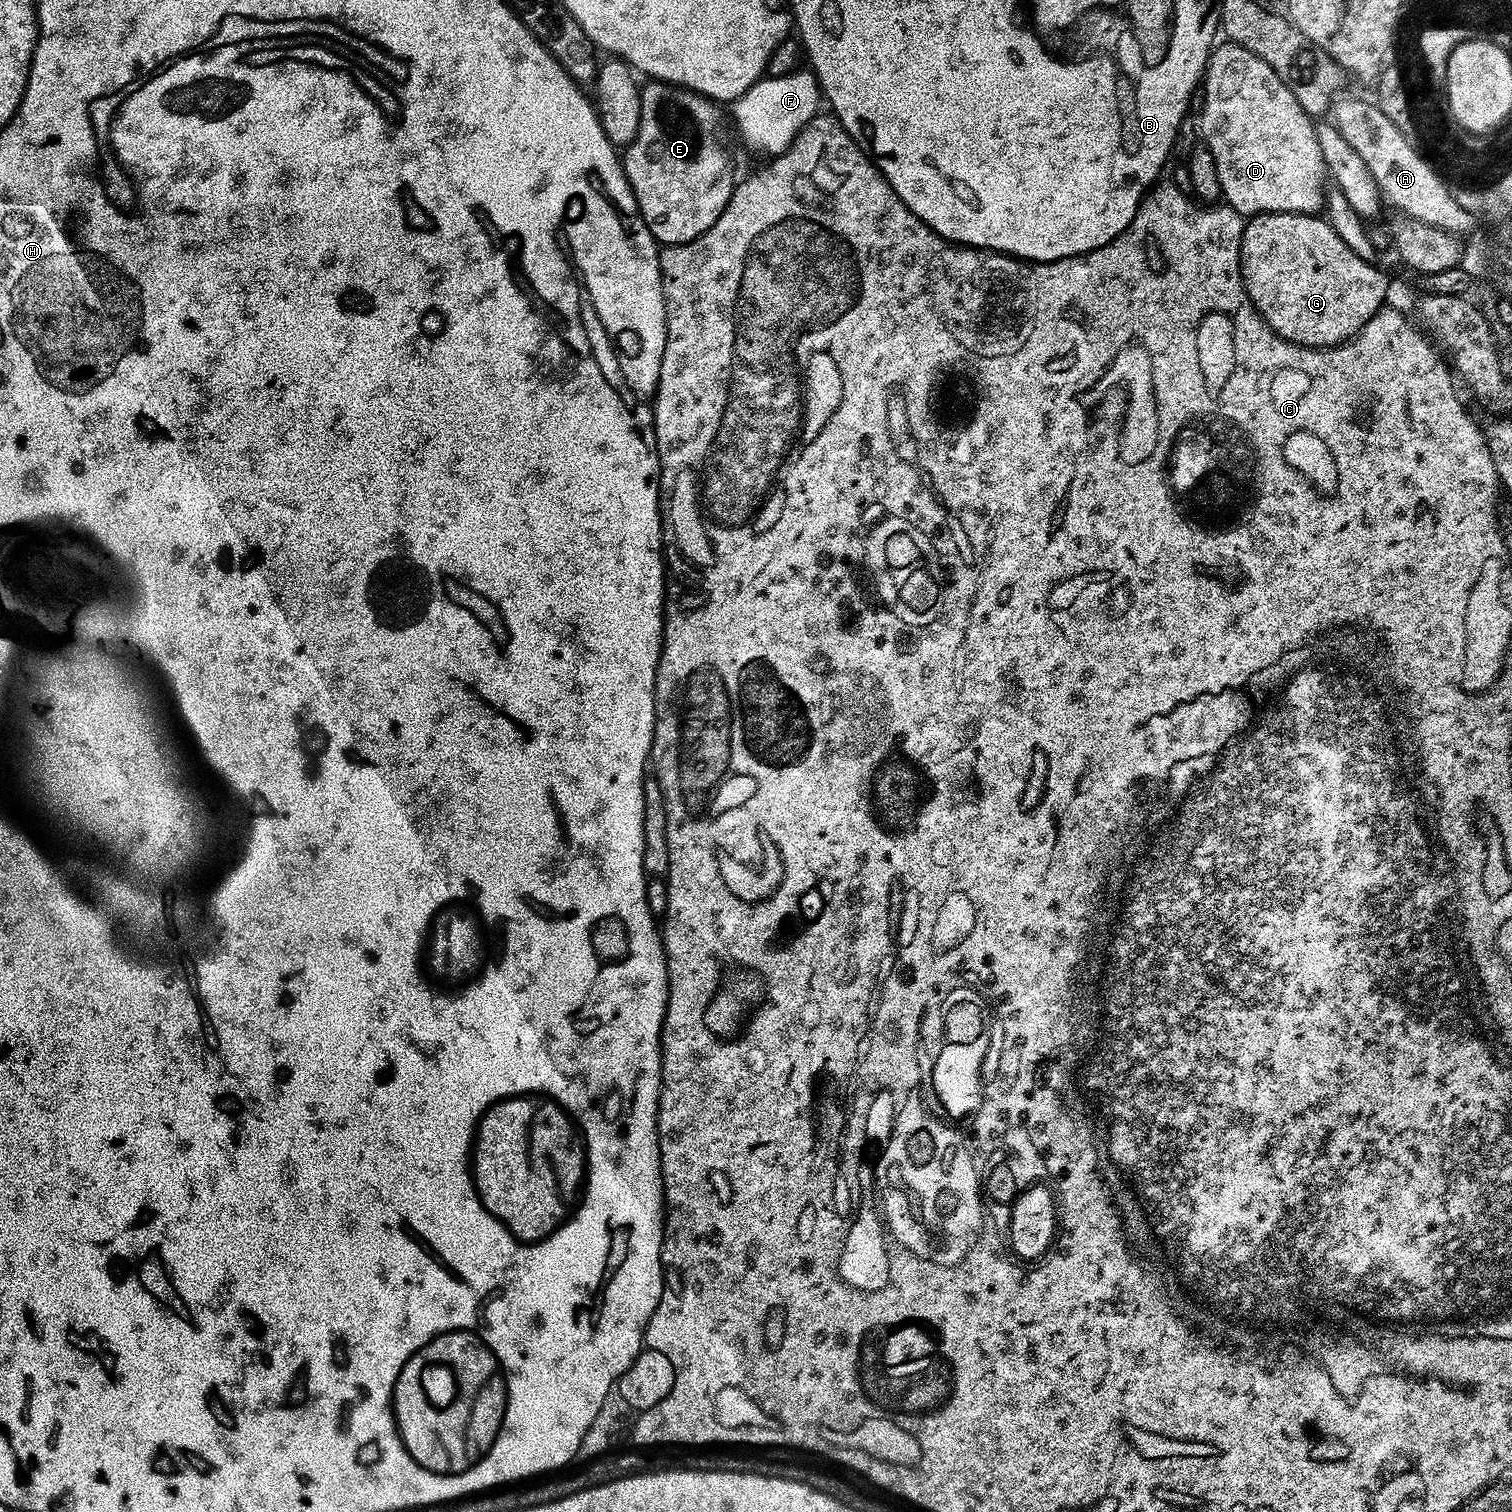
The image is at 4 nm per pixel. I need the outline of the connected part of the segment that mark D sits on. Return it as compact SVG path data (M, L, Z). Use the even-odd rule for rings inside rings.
M1231 42L1223 43L1213 47L1202 77L1205 104L1198 115L1198 132L1214 156L1227 207L1245 218L1258 216L1261 212L1319 213L1324 204L1326 171L1313 117L1302 110L1286 82L1282 82L1258 54L1250 54L1250 50Z

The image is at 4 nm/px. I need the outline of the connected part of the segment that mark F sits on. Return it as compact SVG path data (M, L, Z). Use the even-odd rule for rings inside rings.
M797 70L785 76L765 75L735 100L730 116L736 119L740 134L750 147L773 156L789 149L802 129L821 111L820 104L822 108L822 93L816 76L811 70Z

